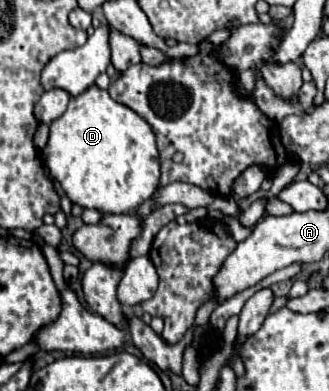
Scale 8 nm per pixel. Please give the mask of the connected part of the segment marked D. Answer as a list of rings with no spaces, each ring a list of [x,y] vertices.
[[[96,84],[90,86],[90,90],[74,96],[68,102],[66,112],[50,124],[50,136],[46,148],[42,150],[42,156],[52,178],[60,182],[62,190],[74,204],[82,208],[96,208],[102,214],[134,212],[140,204],[152,198],[160,180],[156,136],[150,130],[148,122],[128,106],[114,102],[108,90],[102,90]]]

